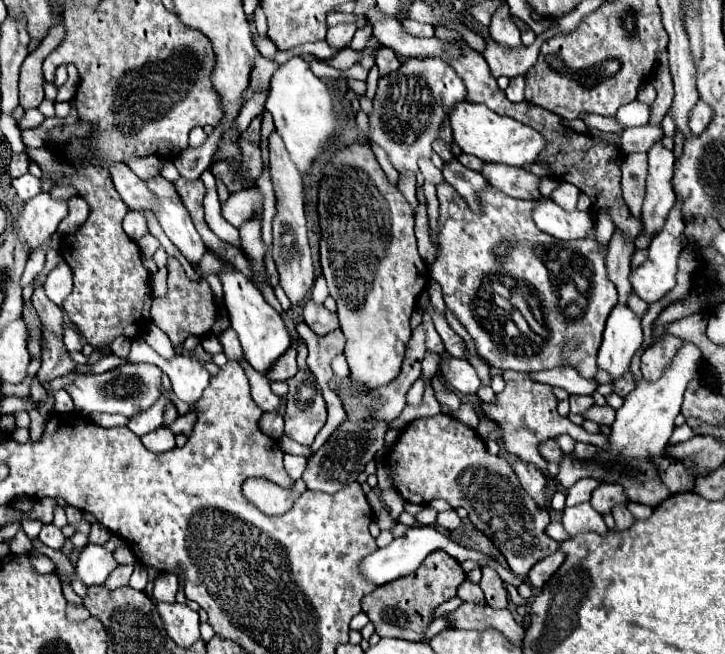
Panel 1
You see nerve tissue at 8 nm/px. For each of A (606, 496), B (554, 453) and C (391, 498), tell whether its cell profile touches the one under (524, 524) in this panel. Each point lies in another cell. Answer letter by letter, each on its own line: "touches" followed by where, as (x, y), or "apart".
A: apart
B: apart
C: touches (401, 495)

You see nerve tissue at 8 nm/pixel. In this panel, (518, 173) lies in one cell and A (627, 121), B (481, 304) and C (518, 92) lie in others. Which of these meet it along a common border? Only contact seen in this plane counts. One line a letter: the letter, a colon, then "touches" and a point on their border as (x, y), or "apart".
A: apart
B: touches (510, 196)
C: apart

